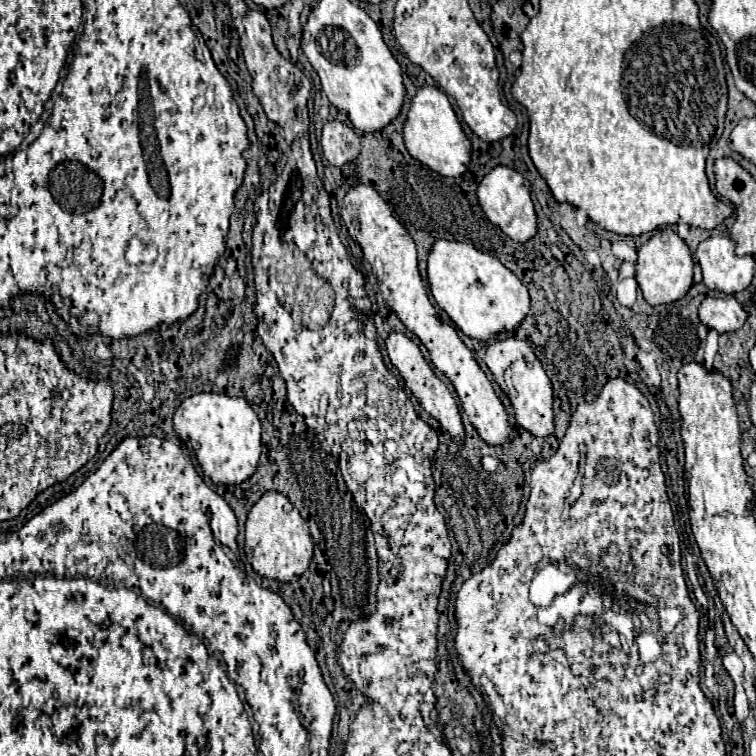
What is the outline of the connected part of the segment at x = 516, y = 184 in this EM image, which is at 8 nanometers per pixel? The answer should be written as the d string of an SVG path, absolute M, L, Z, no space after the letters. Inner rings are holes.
M504 165L494 167L480 181L476 195L478 195L480 207L486 213L486 217L494 225L498 225L512 241L524 243L524 241L532 239L532 235L536 233L536 213L534 213L534 205L530 199L530 183L516 169L510 169Z

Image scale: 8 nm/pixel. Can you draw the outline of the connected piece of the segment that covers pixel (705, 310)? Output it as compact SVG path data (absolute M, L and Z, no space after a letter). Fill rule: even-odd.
M706 297L700 305L700 321L718 333L738 331L746 319L748 313L736 297Z

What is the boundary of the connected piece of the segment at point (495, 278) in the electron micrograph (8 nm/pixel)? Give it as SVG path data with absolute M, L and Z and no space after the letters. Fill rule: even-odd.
M438 239L428 253L428 283L438 307L446 311L446 315L454 321L454 325L470 339L486 341L496 333L518 327L530 307L528 289L518 281L518 277L510 269L506 269L496 257L478 251L474 249L474 245L468 245L468 243Z

